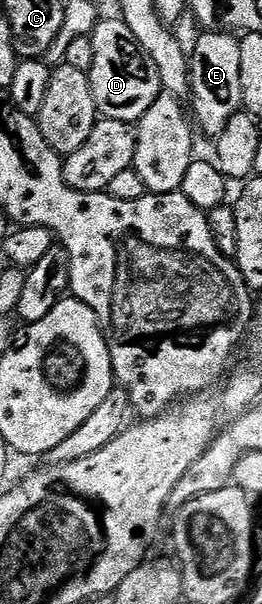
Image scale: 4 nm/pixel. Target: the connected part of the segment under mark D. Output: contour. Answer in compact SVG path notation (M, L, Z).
M100 18L89 37L93 41L93 65L89 74L96 112L105 119L138 124L145 109L149 109L149 105L164 94L157 65L153 65L153 61L143 52L137 37L133 37L129 25L125 25L122 18Z

